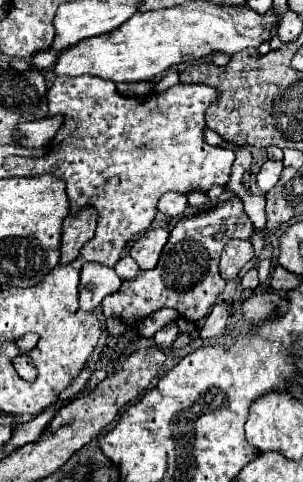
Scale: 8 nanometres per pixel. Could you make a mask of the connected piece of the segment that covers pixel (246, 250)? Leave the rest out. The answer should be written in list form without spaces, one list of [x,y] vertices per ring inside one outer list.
[[[230,240],[220,254],[220,276],[224,280],[234,280],[242,266],[254,258],[254,248],[250,240]]]

